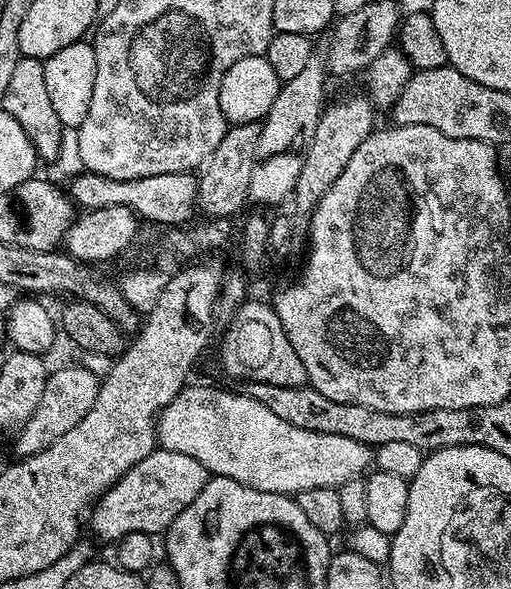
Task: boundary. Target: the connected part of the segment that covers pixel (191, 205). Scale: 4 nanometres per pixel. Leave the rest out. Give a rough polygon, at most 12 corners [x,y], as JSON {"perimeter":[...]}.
{"perimeter":[[87,170],[67,185],[77,209],[130,206],[184,226],[198,212],[192,172],[115,180]]}

